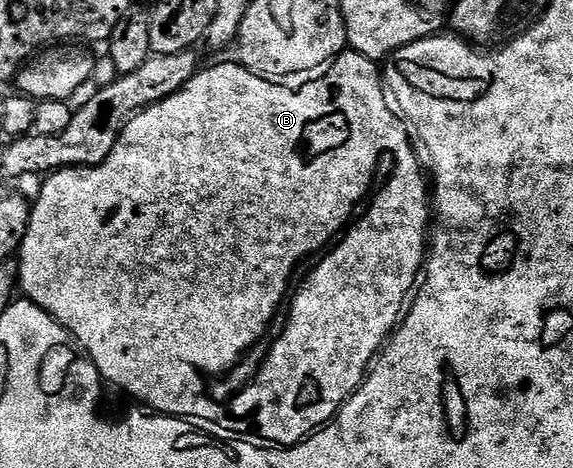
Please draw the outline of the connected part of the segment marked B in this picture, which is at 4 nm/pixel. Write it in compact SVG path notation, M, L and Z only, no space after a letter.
M346 48L324 67L321 75L325 75L322 78L310 77L310 82L303 83L298 90L292 90L289 86L280 86L282 83L277 80L266 80L243 65L233 62L232 64L225 62L222 66L211 67L210 70L202 68L179 92L167 96L167 100L140 110L121 129L121 135L115 148L111 148L111 156L107 156L107 160L103 160L103 164L68 166L65 170L53 171L42 181L45 183L42 184L41 191L37 194L37 202L35 198L32 203L29 211L27 236L19 251L19 259L21 258L19 290L20 293L21 290L25 293L22 295L28 301L34 302L39 308L46 310L62 328L68 330L73 336L73 341L81 347L85 357L93 361L95 368L101 373L102 379L108 385L110 382L111 385L118 386L123 393L130 394L137 401L134 403L148 408L150 411L166 415L173 420L184 420L190 424L200 424L202 427L214 426L217 430L226 430L225 434L229 436L252 436L262 443L272 444L277 448L295 446L298 442L305 441L310 434L320 430L326 422L331 422L336 418L338 412L341 411L342 404L357 391L357 387L369 373L373 359L381 353L382 346L389 341L389 335L397 329L403 317L403 311L418 285L419 275L427 262L427 239L431 234L431 186L427 181L426 171L423 169L422 159L411 141L410 131L400 113L394 109L387 97L382 67L374 59Z

